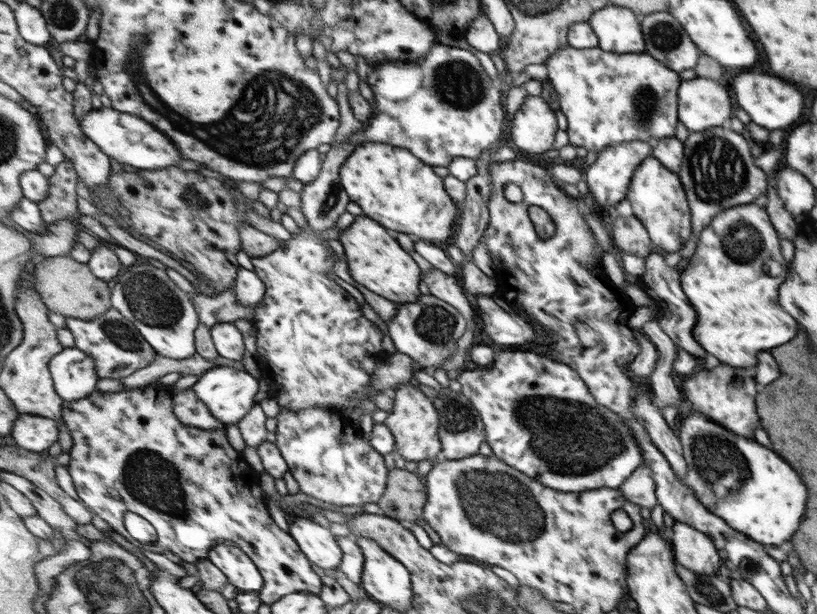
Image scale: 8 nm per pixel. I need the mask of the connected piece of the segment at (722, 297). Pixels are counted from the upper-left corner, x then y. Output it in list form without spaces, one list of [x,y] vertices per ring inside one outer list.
[[[754,203],[719,211],[701,230],[691,258],[679,265],[679,286],[697,312],[697,322],[691,332],[695,342],[707,354],[713,354],[719,362],[731,364],[733,368],[754,366],[758,352],[770,352],[769,348],[785,344],[798,332],[798,322],[786,310],[783,312],[777,302],[777,288],[788,274],[779,252],[778,234],[771,228],[772,222],[759,218],[763,218],[763,207]]]

